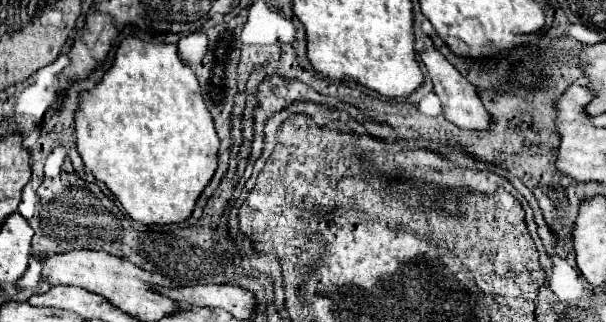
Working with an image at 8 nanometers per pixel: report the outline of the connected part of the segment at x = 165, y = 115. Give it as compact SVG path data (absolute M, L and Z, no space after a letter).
M128 37L122 41L122 45L116 49L116 59L114 59L112 67L104 73L102 81L90 93L80 95L80 109L76 111L76 143L78 143L78 153L84 161L84 165L90 169L90 173L96 177L96 181L102 181L112 191L112 195L122 203L126 213L134 221L140 221L144 225L170 225L170 223L186 221L192 215L194 205L196 205L198 197L202 195L204 187L210 183L210 179L214 177L214 173L218 169L220 139L214 129L214 119L210 117L210 111L204 105L200 85L198 85L194 71L178 57L178 51L174 45L146 43L136 37Z

